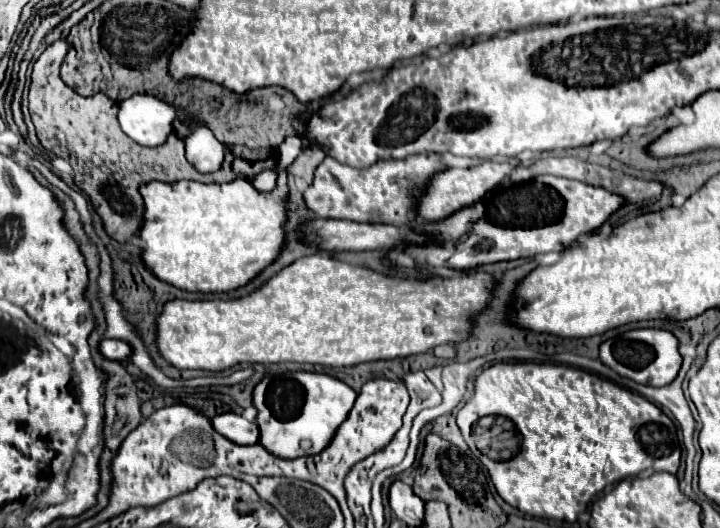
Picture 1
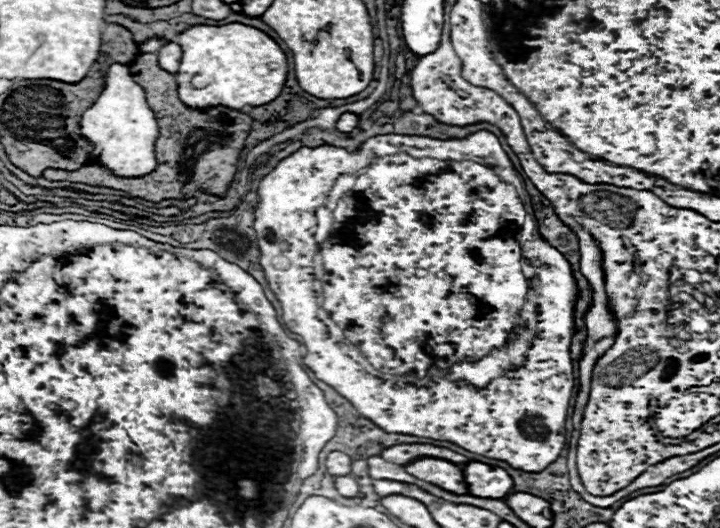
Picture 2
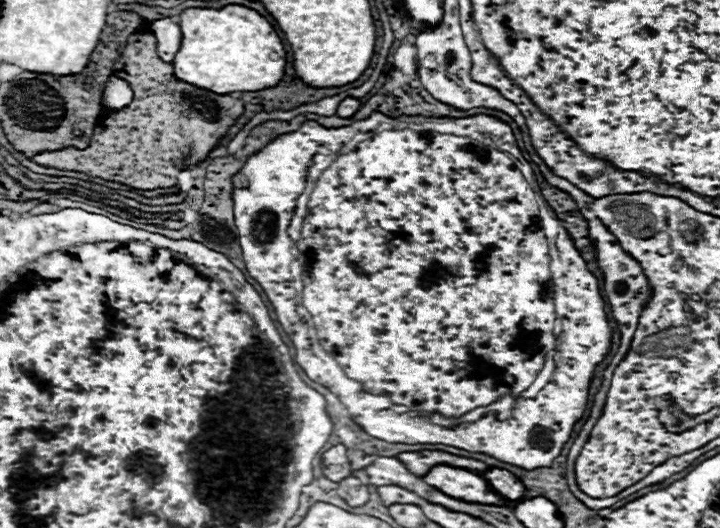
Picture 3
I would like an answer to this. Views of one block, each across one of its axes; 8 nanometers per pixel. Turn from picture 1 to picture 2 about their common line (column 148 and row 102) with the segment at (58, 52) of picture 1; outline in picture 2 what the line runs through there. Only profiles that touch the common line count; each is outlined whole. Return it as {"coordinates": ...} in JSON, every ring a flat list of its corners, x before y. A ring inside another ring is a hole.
{"coordinates":[[138,54,128,68,134,82,144,88,148,106,152,108,158,120,158,128,160,128,160,138,156,142,158,168,144,178,118,178,106,168,100,168,98,164,88,164,76,172,46,170,42,176,54,182,68,180,68,182,82,182,90,186,124,190,148,202,160,202,168,198,184,200,184,198,192,198,196,192,206,192,206,194,224,198,232,186,236,166,244,150,244,140,250,134,254,120,244,112,234,112,228,108,212,108,208,112,186,108,176,96,174,76,158,66,156,54]]}

